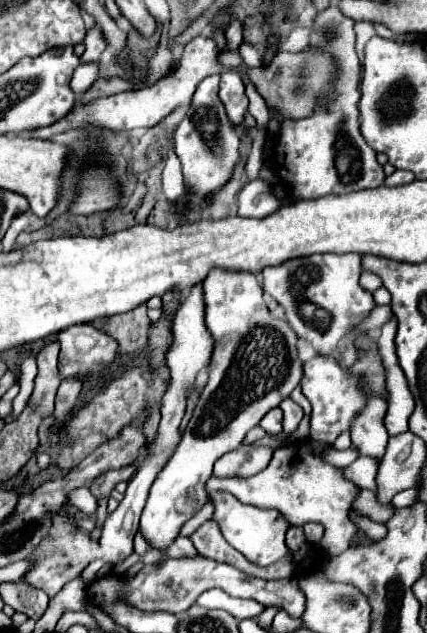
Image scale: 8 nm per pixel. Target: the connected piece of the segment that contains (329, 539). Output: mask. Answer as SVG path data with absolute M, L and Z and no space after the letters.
M313 439L289 443L287 447L281 447L275 451L271 463L251 477L229 477L207 483L207 495L213 491L227 491L241 499L243 503L257 505L261 509L277 509L281 515L289 521L289 525L303 527L309 521L321 523L325 527L325 535L319 541L319 549L325 555L339 555L341 551L347 550L347 541L350 541L357 531L357 527L351 522L345 522L349 509L353 507L353 501L359 495L359 485L345 479L345 473L341 467L333 467L323 453L331 449L327 443L319 443Z

